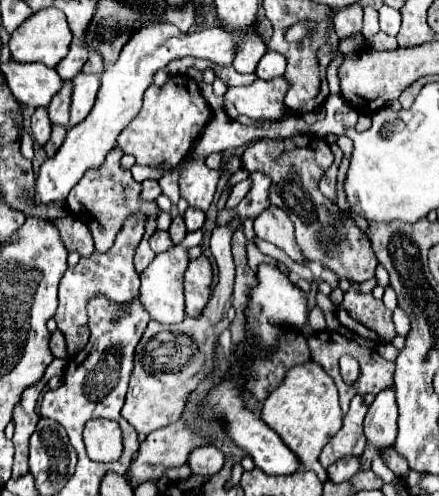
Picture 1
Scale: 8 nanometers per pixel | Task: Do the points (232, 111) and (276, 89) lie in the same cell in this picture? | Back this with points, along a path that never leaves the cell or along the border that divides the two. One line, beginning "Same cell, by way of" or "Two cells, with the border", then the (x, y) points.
Same cell, by way of (230, 98)

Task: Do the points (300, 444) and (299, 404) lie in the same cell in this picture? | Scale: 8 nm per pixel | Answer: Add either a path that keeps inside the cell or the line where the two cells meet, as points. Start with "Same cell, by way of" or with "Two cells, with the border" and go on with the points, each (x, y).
Same cell, by way of (295, 427)

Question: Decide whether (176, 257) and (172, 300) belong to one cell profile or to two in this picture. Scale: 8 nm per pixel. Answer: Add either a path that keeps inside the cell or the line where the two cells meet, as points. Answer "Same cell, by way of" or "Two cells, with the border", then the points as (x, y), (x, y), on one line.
Same cell, by way of (162, 277)

